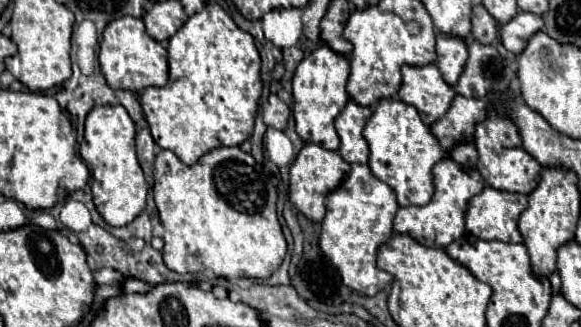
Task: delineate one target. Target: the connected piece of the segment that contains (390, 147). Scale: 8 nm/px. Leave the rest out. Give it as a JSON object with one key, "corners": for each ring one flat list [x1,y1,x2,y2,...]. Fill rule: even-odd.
{"corners":[[382,99,368,119,362,135,370,147,368,167,372,175,396,193,398,205,426,205,434,195,432,167,446,155,440,151,440,143,436,143,430,129,420,121,418,111,400,99]]}

